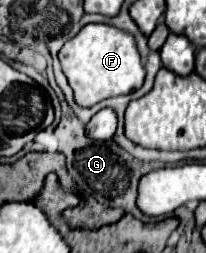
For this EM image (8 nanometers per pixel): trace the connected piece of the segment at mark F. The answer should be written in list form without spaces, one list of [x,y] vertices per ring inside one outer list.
[[[87,24],[81,28],[81,32],[59,50],[59,62],[69,86],[73,88],[75,102],[85,108],[111,96],[129,94],[141,88],[145,80],[145,68],[133,36],[107,24]]]

